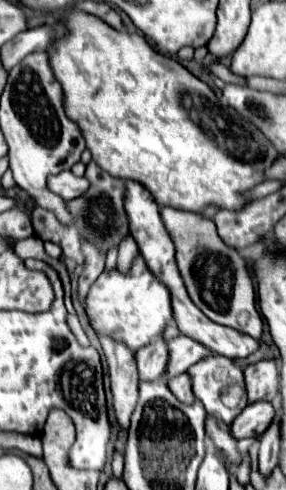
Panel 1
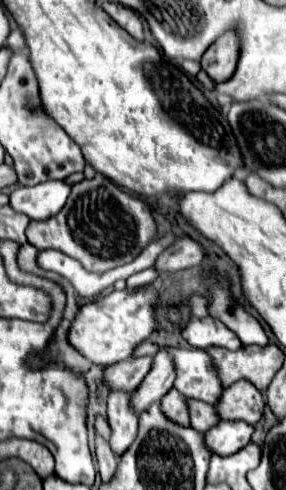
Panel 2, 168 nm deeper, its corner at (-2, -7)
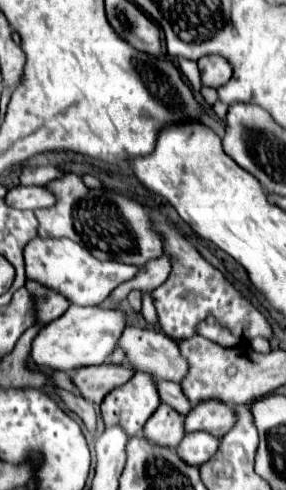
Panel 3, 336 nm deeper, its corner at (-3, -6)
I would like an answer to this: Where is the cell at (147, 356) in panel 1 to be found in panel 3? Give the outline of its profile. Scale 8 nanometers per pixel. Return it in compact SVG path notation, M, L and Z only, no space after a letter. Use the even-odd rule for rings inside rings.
M103 363L95 367L81 367L73 375L73 383L77 385L81 397L91 403L101 403L105 395L109 395L115 387L127 383L135 375L131 365L113 365Z

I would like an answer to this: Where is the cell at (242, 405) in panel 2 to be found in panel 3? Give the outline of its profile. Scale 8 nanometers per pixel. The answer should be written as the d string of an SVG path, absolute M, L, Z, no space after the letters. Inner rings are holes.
M207 399L197 403L191 409L191 415L185 417L187 433L191 431L207 431L215 437L223 437L237 423L237 411L229 403L219 399Z

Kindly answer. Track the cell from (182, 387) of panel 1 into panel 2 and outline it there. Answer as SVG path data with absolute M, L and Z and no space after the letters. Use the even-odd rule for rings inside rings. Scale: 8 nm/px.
M172 388L160 402L160 408L162 408L162 414L170 420L174 420L176 424L190 424L190 418L188 418L188 410L186 410L186 400L184 396Z

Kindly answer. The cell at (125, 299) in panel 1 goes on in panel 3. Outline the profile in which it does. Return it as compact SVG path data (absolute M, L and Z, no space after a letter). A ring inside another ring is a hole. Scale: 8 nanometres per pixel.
M71 305L59 319L51 321L47 327L43 327L43 331L39 331L31 355L37 365L65 373L71 373L87 365L101 365L109 361L125 327L127 327L127 313L123 309Z

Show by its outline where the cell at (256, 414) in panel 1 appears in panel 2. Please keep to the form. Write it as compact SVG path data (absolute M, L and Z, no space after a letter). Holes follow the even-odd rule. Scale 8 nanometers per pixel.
M218 422L210 432L204 432L206 448L210 448L212 454L218 456L230 456L244 448L252 440L254 426L246 422Z

